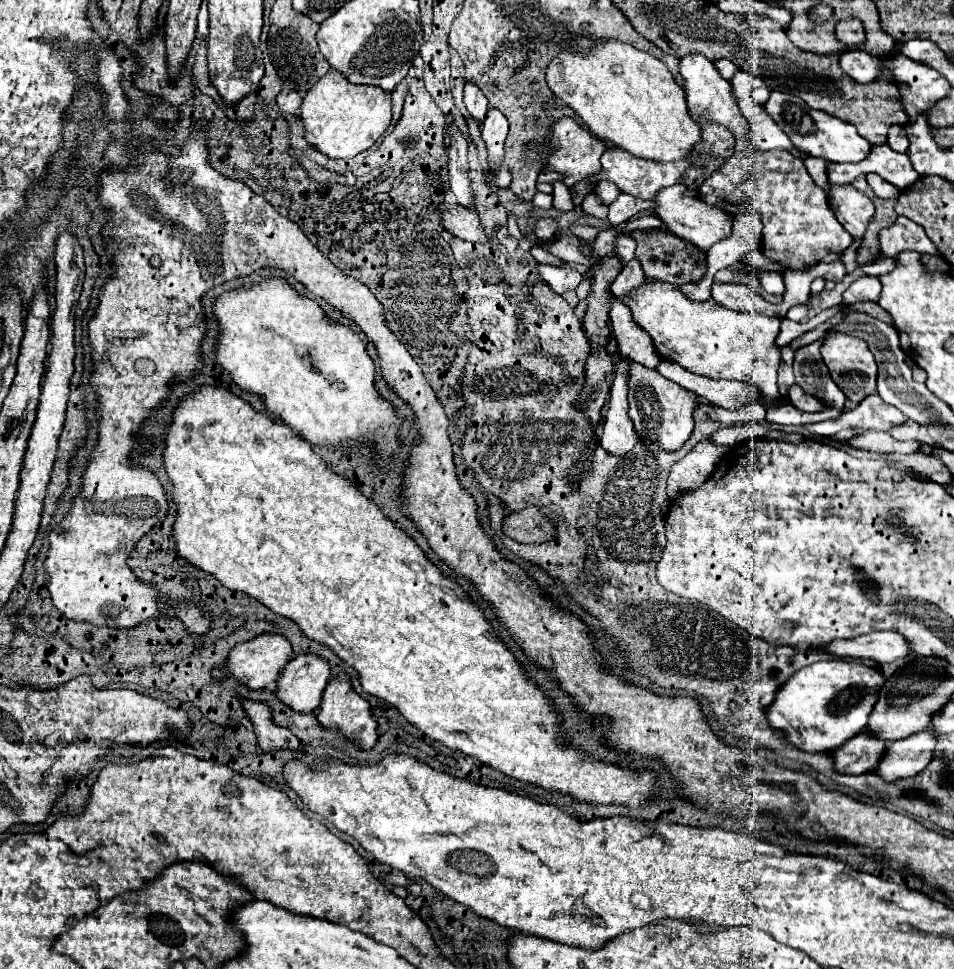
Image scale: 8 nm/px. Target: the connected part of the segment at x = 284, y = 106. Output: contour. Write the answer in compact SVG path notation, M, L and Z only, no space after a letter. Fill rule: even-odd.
M293 90L279 92L279 96L277 96L277 108L279 110L283 110L287 114L297 114L299 106L301 106L301 96L297 92L293 92Z

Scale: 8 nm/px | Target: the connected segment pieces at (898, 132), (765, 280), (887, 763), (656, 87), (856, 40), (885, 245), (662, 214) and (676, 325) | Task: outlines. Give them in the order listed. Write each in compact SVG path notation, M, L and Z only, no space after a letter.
M891 126L891 128L889 128L887 146L893 148L893 150L897 150L897 152L907 152L907 148L909 148L909 138L907 138L903 126Z
M763 272L761 274L761 284L769 294L783 294L785 292L785 284L781 274L773 274L773 272Z
M919 732L905 740L887 742L885 756L875 768L877 776L881 776L885 782L893 782L919 774L931 762L935 744L937 738L931 732Z
M613 38L595 40L589 52L559 52L547 66L545 72L547 86L551 92L571 106L587 124L591 132L599 138L633 152L635 156L657 160L657 162L671 162L687 156L691 150L689 146L701 138L699 124L691 120L691 114L685 106L685 90L675 82L671 72L665 64L629 44L617 42Z
M857 18L839 20L835 26L835 34L847 47L861 46L865 42L864 26Z
M899 216L893 226L883 228L877 238L879 238L879 252L875 258L895 256L903 250L915 250L919 254L937 256L937 248L925 236L925 230L905 216Z
M675 184L675 186L663 188L657 194L657 198L653 200L657 204L657 208L653 212L667 224L669 232L693 242L697 248L707 252L716 242L727 238L731 234L733 216L725 214L721 208L713 208L713 206L705 204L703 200L683 196L681 192L685 192L683 184Z
M649 278L623 296L621 302L629 306L633 322L651 336L661 360L675 362L705 378L745 382L753 388L757 402L763 406L775 406L785 400L777 388L781 352L775 338L779 334L779 318L721 308L713 298L695 302L677 290L677 286Z

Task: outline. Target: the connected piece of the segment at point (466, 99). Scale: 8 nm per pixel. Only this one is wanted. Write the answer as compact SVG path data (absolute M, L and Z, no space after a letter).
M467 82L465 84L465 92L463 92L463 104L467 106L467 112L477 120L477 122L483 122L485 120L485 114L487 114L487 98L483 96L483 92Z

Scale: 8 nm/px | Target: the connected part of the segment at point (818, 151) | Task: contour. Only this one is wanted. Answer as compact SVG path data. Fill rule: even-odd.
M771 90L771 98L765 108L769 116L773 116L773 120L789 134L789 140L799 152L823 158L827 162L853 162L853 164L861 162L869 154L871 144L857 132L853 124L843 122L835 116L829 116L821 110L809 108L799 96Z

